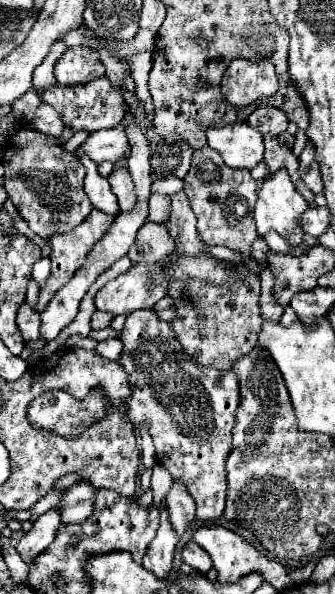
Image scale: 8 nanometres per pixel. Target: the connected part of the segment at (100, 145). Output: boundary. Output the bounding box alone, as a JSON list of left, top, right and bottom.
[81,121,129,163]

